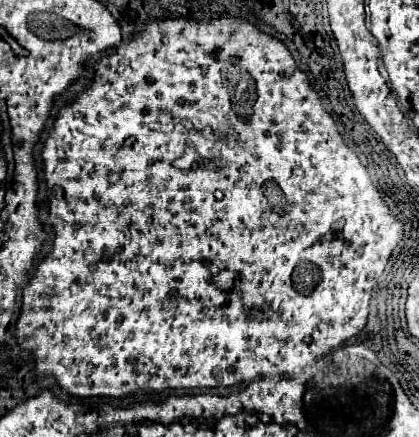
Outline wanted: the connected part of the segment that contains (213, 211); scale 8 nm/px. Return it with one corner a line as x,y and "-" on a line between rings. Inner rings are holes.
222,17
218,21
212,23
196,23
196,21
154,21
146,27
146,31
138,33
130,43
120,45
116,51
110,51
106,55
102,55
100,63
96,65
96,77
94,83
76,97
76,103
72,103
70,107
66,107
64,111
60,111
56,125
52,129
52,133
48,133
48,139
44,141
44,149
42,149
42,159
44,159
44,171
46,171
46,181
48,185
60,183
60,187
64,189
64,199
50,199
50,223
54,225
56,237
54,237
54,249
50,253
48,259
44,259
38,269
35,267
36,275
34,279
28,283
28,287
22,293
22,313
20,319
16,323
16,337
22,349
30,349
36,357
36,373
38,375
52,375
58,385
68,391
70,395
78,395
78,397
92,397
92,395
104,395
104,397
126,397
126,395
134,395
140,389
146,391
164,391
164,389
196,389
196,387
228,387
240,381
252,381
258,377
272,377
272,375
298,375
302,373
302,369
316,357
328,353
330,349
342,345
346,339
350,339
352,335
356,335
364,325
366,325
366,317
368,317
368,301
370,301
370,291
376,285
378,277
382,275
390,253
394,251
394,247
398,245
398,241
402,239
402,223
398,223
388,207
384,205
378,189
374,187
374,183
370,181
370,175
366,173
364,165
358,161
358,157
346,147
344,139
340,137
336,123
332,119
330,113
324,111
324,105
320,101
320,97
316,95
316,91
310,87
306,75
302,71
296,69
296,63
292,59
292,55
288,53
288,49
274,37
258,31
252,23
242,21
242,19
228,19
-
162,115
170,115
172,119
186,119
194,125
200,123
202,131
158,131
156,127
160,125
160,117
-
186,147
194,147
200,155
202,161
196,161
194,167
190,169
176,169
172,163
182,157
186,153

